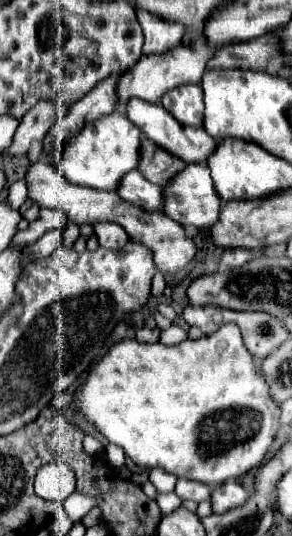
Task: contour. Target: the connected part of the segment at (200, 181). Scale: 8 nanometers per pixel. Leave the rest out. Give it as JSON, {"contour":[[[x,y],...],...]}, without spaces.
{"contour":[[[204,162],[188,164],[176,178],[172,178],[164,186],[164,196],[166,196],[166,202],[164,202],[166,216],[180,222],[182,226],[196,226],[198,230],[206,230],[214,222],[218,222],[222,200],[218,198],[218,192],[214,192],[210,168]]]}

